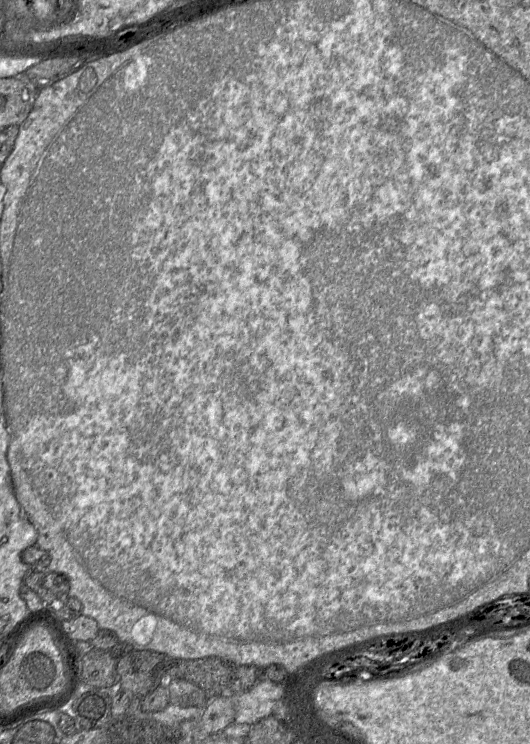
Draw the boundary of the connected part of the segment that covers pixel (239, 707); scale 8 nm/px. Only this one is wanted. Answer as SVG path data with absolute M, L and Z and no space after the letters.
M259 681L251 689L232 696L235 706L236 723L255 724L272 714L274 706L283 697L283 684L272 681Z

